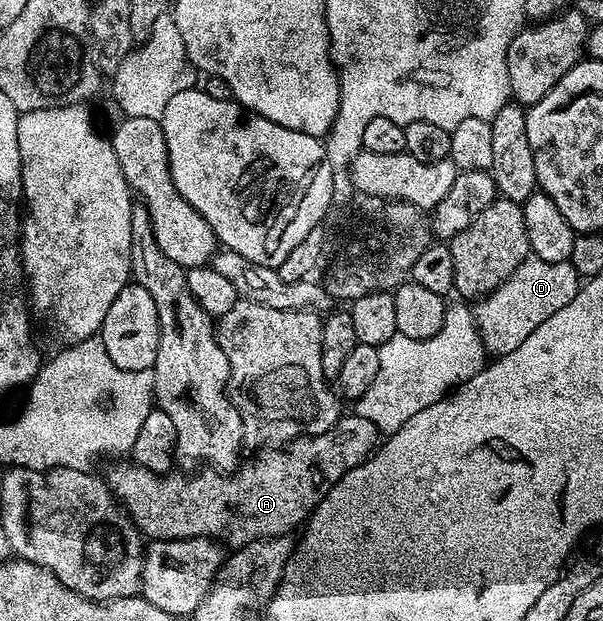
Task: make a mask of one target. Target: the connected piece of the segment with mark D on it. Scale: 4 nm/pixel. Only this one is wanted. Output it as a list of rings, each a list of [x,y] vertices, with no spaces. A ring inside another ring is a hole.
[[[534,255],[525,258],[504,283],[474,306],[477,328],[486,352],[493,357],[517,349],[552,313],[575,299],[581,288],[581,276],[570,262],[543,261]]]

